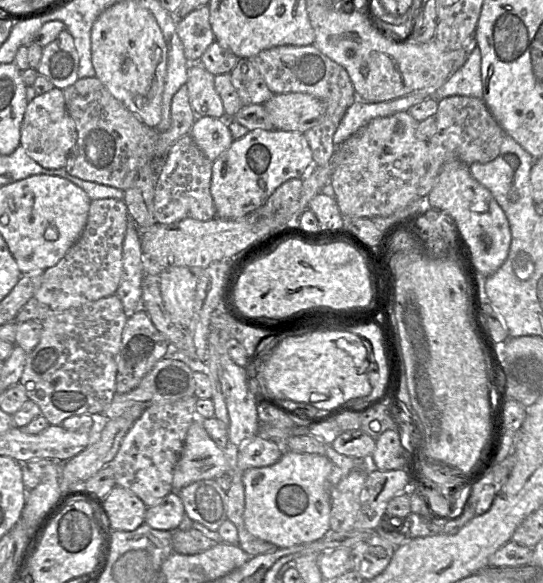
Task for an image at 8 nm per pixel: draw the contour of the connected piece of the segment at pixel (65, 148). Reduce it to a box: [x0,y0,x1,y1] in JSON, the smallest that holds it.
[20,87,76,169]

